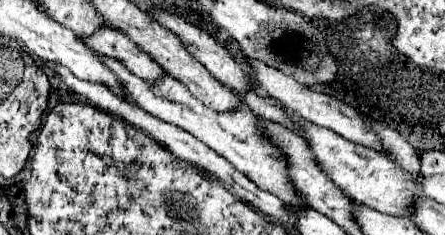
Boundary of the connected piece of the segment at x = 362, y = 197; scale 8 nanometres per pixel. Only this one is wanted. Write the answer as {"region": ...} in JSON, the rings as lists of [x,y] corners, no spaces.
{"region":[[[283,106],[283,110],[287,112],[287,118],[291,120],[291,124],[305,136],[305,142],[307,142],[309,150],[313,152],[319,168],[323,170],[323,174],[327,178],[331,178],[331,182],[335,186],[339,186],[351,198],[365,202],[367,206],[373,206],[375,210],[381,210],[383,214],[409,216],[409,206],[423,194],[421,194],[421,190],[417,190],[417,186],[413,186],[413,182],[409,182],[409,178],[403,178],[405,174],[397,174],[397,170],[393,170],[393,166],[389,166],[387,158],[381,158],[381,154],[377,154],[375,150],[371,150],[367,146],[349,142],[347,138],[339,136],[337,132],[333,132],[329,128],[315,126],[313,122],[301,118],[299,114],[289,112],[285,106]]]}

